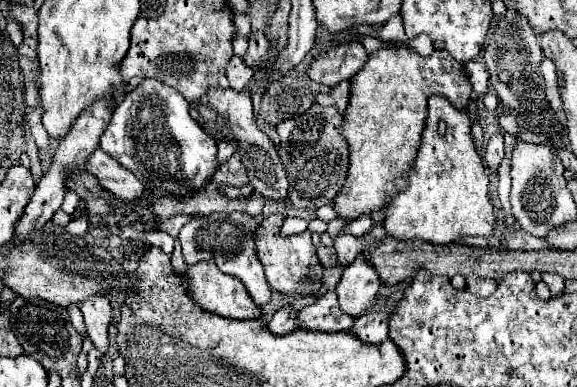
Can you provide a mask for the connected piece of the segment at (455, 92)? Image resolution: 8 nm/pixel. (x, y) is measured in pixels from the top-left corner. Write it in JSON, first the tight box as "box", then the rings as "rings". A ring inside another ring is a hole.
{"box":[332,44,472,222],"rings":[[[400,44],[398,48],[382,48],[374,54],[370,54],[364,68],[350,80],[350,102],[344,114],[342,124],[342,136],[348,142],[350,150],[350,166],[348,166],[348,178],[344,188],[338,192],[338,196],[332,200],[332,206],[338,214],[338,218],[346,218],[348,222],[356,220],[358,216],[372,214],[374,210],[384,208],[394,192],[406,190],[406,172],[410,170],[416,150],[420,144],[420,134],[426,120],[426,100],[432,94],[446,96],[454,106],[464,108],[468,104],[472,86],[470,80],[462,68],[446,50],[434,50],[430,58],[422,58],[412,48],[406,48]]]}

